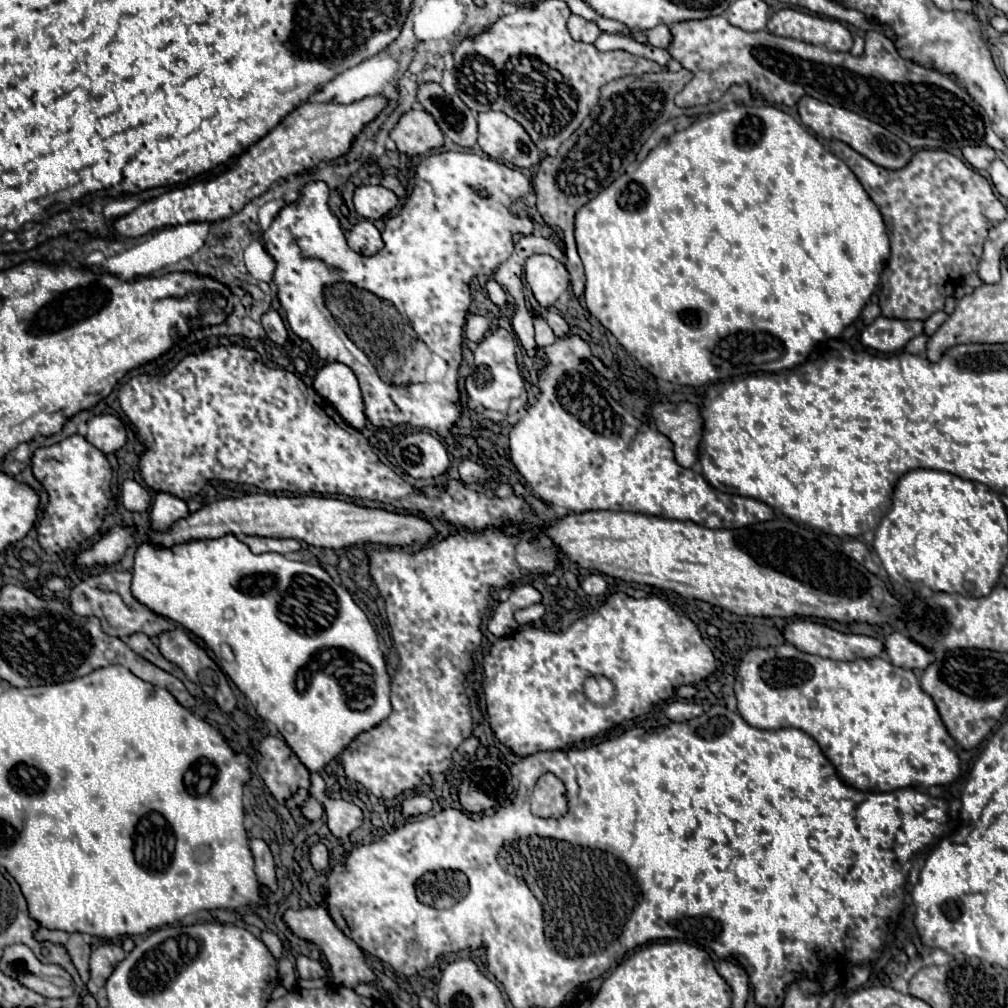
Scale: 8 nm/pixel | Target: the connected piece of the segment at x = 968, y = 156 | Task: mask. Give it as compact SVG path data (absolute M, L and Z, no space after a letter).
M965 146L963 156L977 170L989 168L989 164L997 158L997 154L995 154L995 150L991 146Z

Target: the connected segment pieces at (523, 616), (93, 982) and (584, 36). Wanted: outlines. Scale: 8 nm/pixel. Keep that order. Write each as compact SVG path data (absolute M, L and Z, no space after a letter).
M539 602L539 604L527 606L527 608L521 608L519 612L515 612L515 620L517 620L521 626L525 626L525 624L533 624L533 622L539 620L543 614L545 614L545 606Z
M103 944L99 948L93 950L91 954L91 980L87 982L87 988L91 994L97 994L107 978L111 976L111 972L115 970L115 966L125 958L125 950L117 944Z
M571 14L567 20L567 28L569 34L573 36L573 40L581 40L581 42L595 42L599 36L599 28L595 22L589 22L577 14Z

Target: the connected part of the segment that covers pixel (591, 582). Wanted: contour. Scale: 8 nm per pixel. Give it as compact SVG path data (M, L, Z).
M589 574L589 576L585 578L585 582L583 582L581 588L583 588L585 594L589 594L589 596L601 596L601 594L605 592L607 584L605 584L605 580L603 580L601 574Z

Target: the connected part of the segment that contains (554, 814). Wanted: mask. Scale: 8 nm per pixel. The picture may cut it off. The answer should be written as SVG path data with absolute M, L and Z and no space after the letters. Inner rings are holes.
M547 772L537 780L531 796L531 812L539 818L559 818L567 812L565 786L554 774Z

